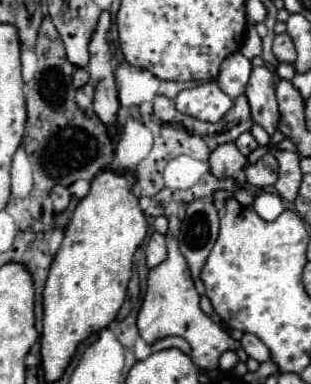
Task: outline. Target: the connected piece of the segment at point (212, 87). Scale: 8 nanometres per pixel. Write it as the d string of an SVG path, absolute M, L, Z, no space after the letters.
M215 80L179 92L175 98L177 110L203 122L217 122L233 106L233 100L219 88Z

